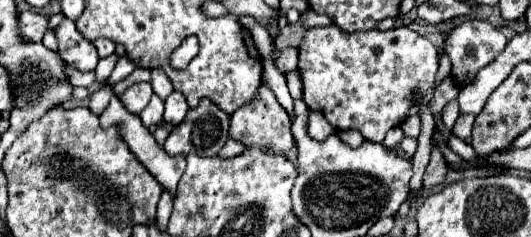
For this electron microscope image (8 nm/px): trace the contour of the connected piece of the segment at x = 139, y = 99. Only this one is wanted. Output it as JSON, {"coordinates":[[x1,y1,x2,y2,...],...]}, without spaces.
{"coordinates":[[142,82,142,84,130,86,130,88,120,96,120,100,122,100,122,104,128,108,128,112,140,114,140,112,146,108,146,104,150,102,150,96,152,96,152,94,154,94,154,92,152,92,152,86,146,84,146,82]]}

